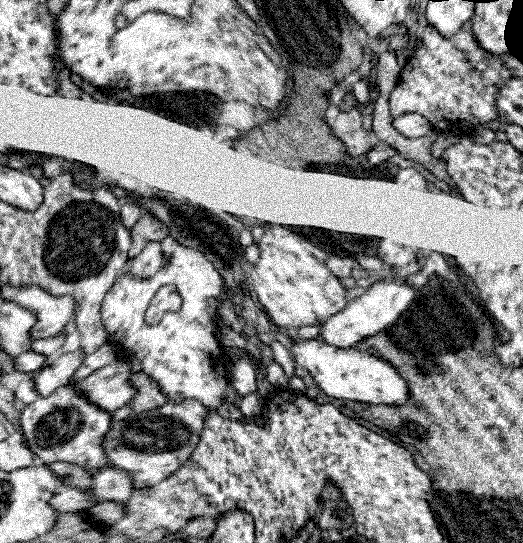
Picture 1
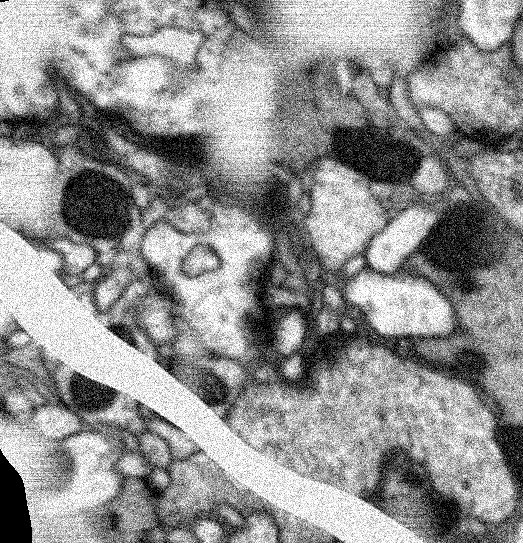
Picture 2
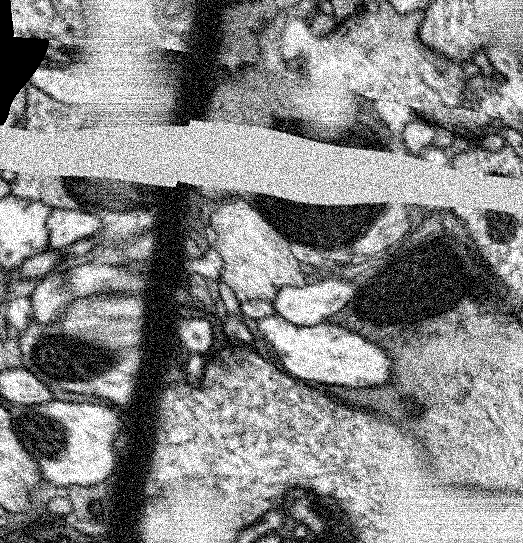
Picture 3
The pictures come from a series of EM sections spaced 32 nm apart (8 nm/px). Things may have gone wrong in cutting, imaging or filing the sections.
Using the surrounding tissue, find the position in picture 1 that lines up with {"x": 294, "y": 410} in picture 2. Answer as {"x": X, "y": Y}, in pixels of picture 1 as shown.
{"x": 252, "y": 442}

